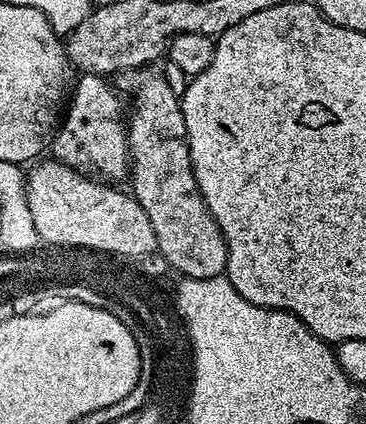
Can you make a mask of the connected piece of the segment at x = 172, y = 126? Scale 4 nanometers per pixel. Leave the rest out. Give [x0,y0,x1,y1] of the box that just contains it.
[120,67,227,279]

